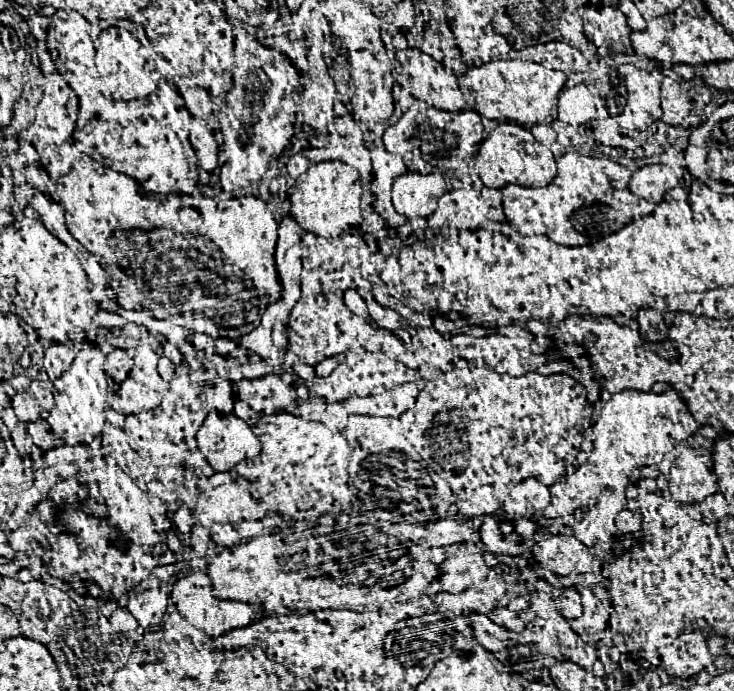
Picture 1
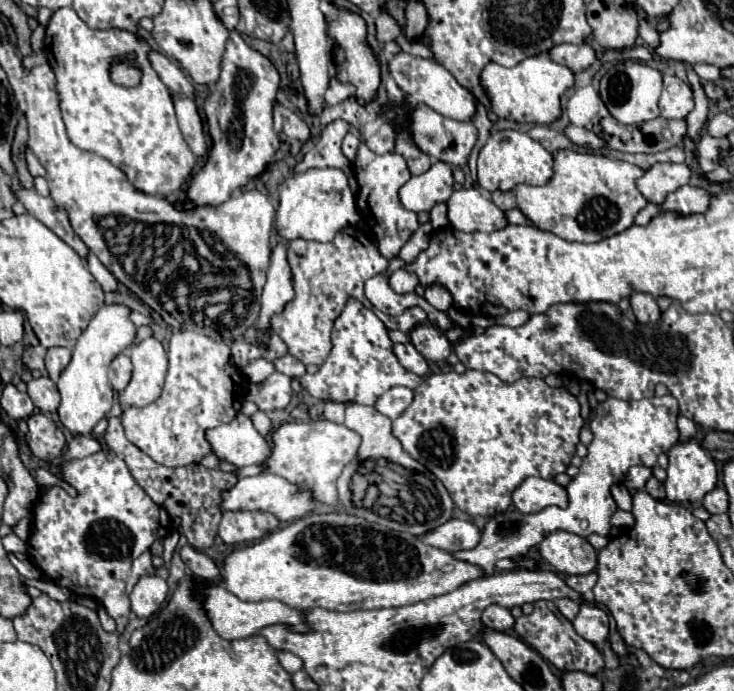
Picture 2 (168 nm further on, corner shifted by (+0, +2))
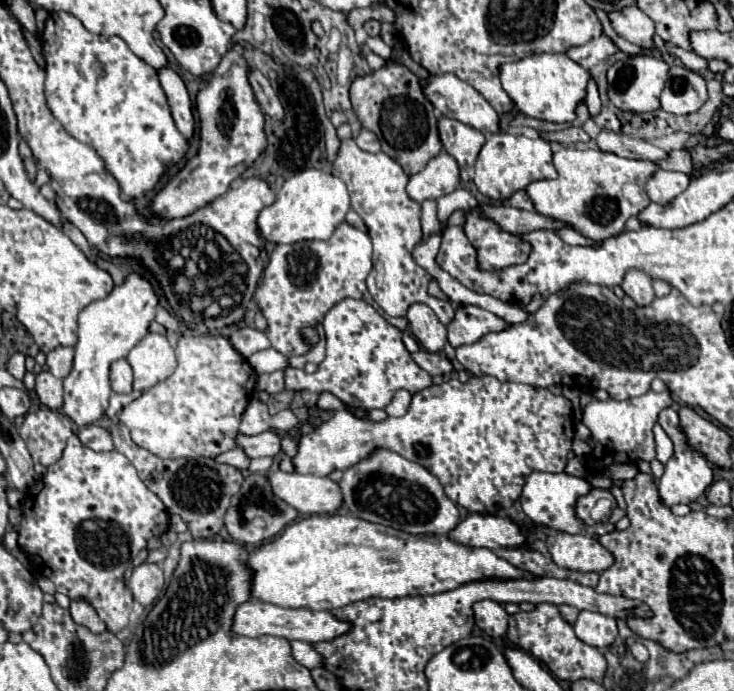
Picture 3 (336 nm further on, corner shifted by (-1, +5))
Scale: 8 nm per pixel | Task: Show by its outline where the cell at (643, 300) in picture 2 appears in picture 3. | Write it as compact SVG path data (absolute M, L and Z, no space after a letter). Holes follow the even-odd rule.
M641 270L627 272L625 278L623 278L621 288L623 288L623 292L627 296L631 296L637 302L637 306L647 306L655 298L655 292L653 292L653 286L651 286L651 278Z

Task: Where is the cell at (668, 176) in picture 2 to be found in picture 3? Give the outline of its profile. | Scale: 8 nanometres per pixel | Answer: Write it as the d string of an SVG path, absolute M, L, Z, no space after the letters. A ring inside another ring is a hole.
M657 170L647 186L645 192L649 196L651 202L657 204L669 204L673 198L677 198L677 194L681 194L685 188L689 186L689 176L681 174L681 172L669 172L669 170Z

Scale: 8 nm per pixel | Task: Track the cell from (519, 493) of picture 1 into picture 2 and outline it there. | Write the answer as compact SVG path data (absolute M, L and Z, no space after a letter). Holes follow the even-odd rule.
M528 477L512 493L512 503L522 513L536 513L544 507L566 507L566 489L556 481L544 481L542 477Z

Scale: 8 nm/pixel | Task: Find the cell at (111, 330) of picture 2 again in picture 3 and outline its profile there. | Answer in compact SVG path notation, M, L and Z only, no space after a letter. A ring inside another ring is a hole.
M131 272L125 276L125 282L121 286L115 286L113 292L97 302L91 302L89 306L85 306L85 310L81 310L79 314L79 340L75 344L75 362L73 362L73 370L67 378L63 378L63 386L65 386L65 404L63 404L63 412L79 426L89 426L95 424L107 410L107 402L111 396L111 386L109 386L109 366L111 362L125 358L129 354L129 350L149 332L149 324L155 320L157 314L157 304L159 304L159 296L153 290L153 284L149 280L145 280L141 274Z

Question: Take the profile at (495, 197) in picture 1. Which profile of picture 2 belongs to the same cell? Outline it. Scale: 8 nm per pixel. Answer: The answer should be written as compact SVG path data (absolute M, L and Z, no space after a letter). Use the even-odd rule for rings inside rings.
M492 191L492 193L490 193L490 199L492 199L492 203L494 203L498 209L502 209L502 211L516 207L514 191Z

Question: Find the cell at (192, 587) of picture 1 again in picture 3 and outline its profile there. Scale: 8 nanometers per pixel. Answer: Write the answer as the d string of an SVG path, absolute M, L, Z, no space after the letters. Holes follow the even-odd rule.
M249 600L245 604L241 604L237 608L235 614L235 624L233 624L233 632L241 634L241 636L279 636L279 638L287 638L287 640L303 640L309 644L317 644L317 642L329 642L341 634L347 634L351 630L349 622L335 618L331 612L315 612L315 610L307 610L307 608L281 608L275 604L267 604L261 600Z

